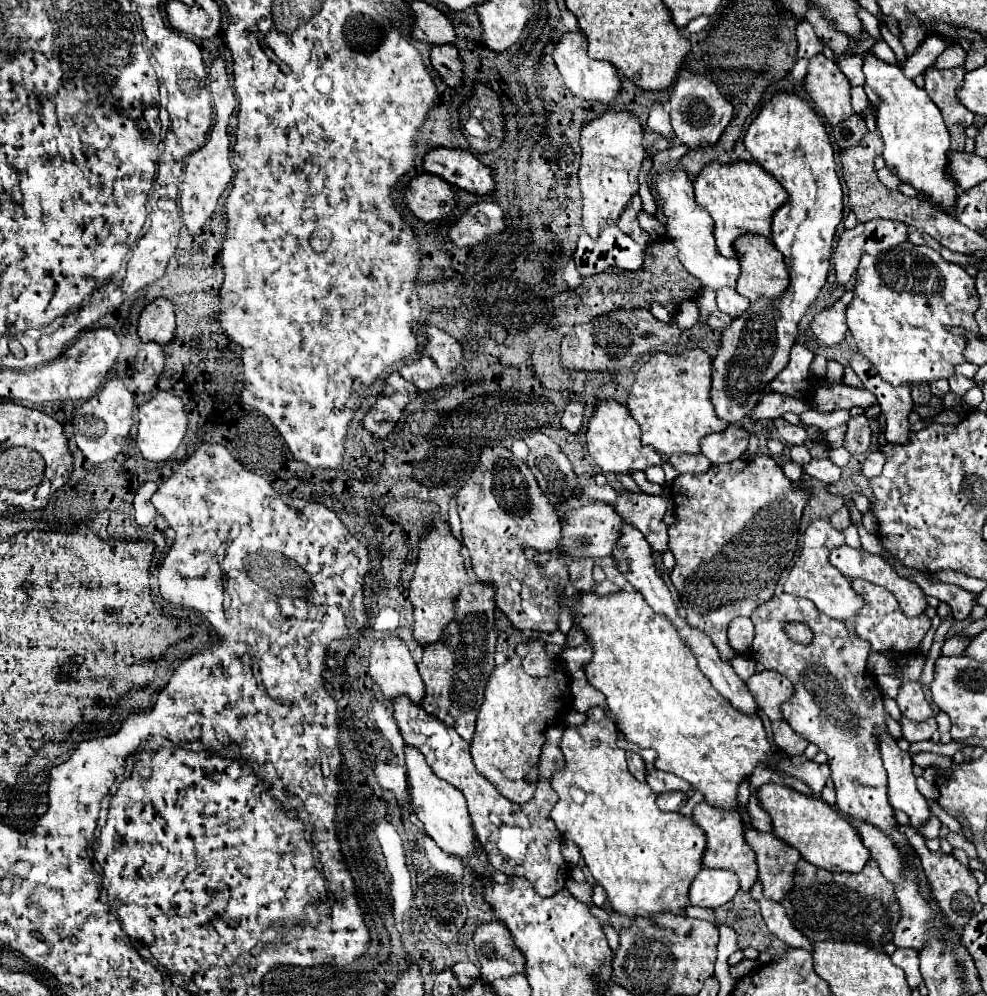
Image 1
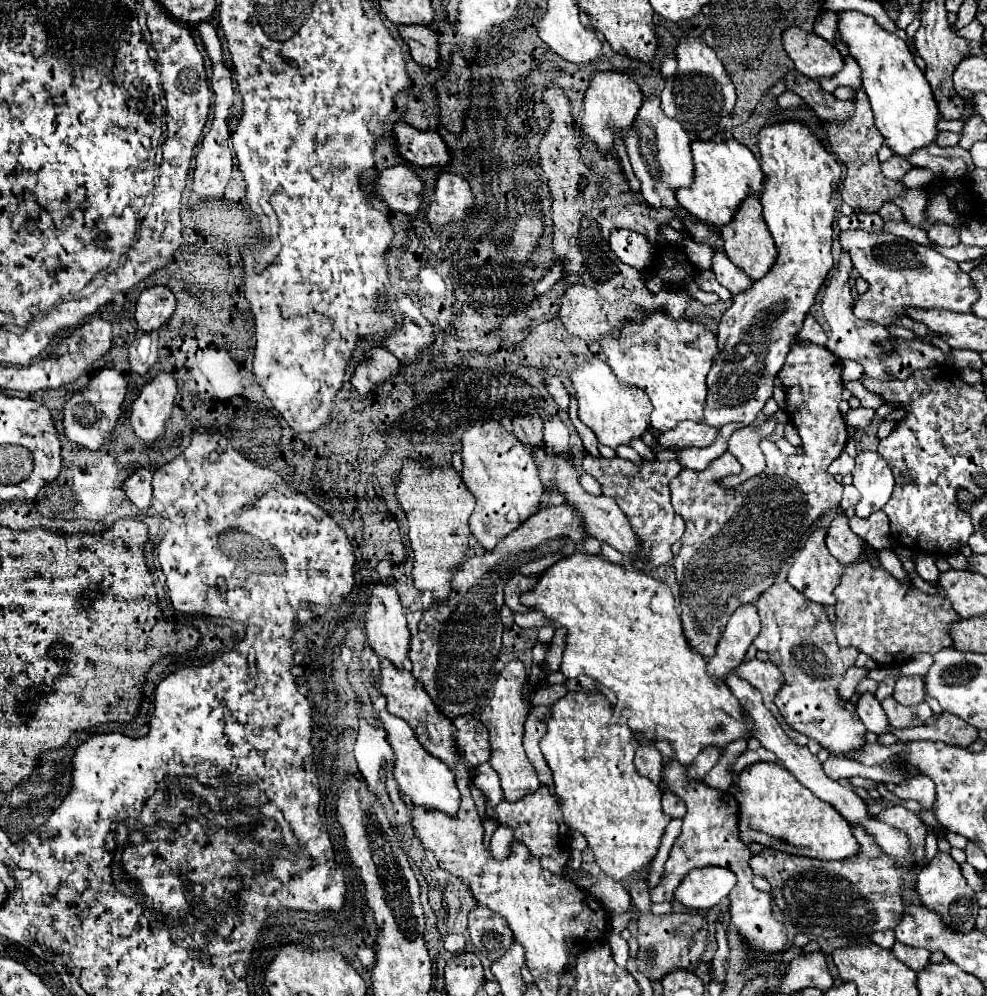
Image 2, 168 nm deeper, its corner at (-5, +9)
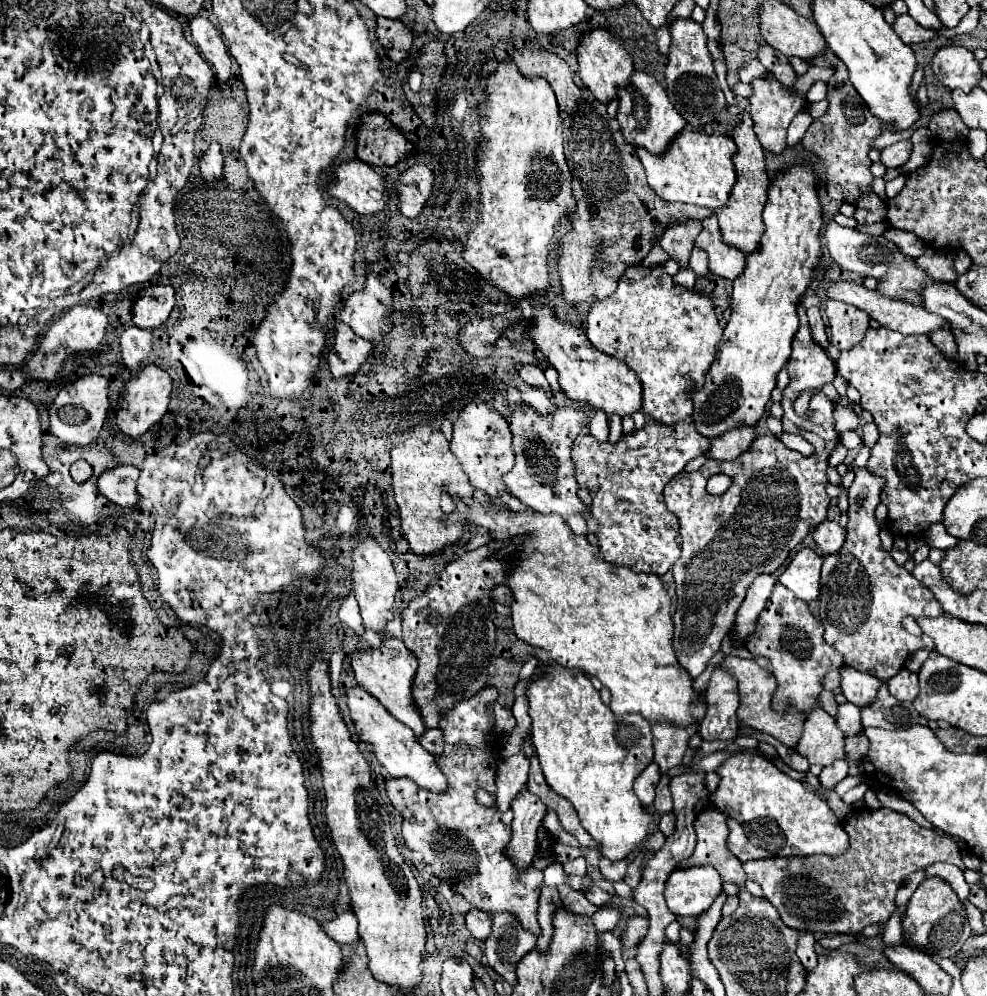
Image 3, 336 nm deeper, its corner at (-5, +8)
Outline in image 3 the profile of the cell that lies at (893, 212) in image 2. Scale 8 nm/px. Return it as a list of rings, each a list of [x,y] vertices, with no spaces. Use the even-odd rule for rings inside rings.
[[[872,192],[868,198],[862,198],[860,204],[856,204],[854,218],[860,224],[874,224],[874,222],[886,220],[886,204],[880,202],[880,198]]]

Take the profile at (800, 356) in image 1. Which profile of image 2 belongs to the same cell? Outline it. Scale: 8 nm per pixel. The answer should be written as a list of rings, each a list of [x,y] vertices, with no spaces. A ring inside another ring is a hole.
[[[808,313],[806,319],[804,319],[804,327],[802,327],[800,333],[798,333],[798,339],[802,339],[802,341],[812,341],[812,343],[818,343],[818,345],[824,345],[824,343],[826,343],[826,333],[824,333],[822,325]]]

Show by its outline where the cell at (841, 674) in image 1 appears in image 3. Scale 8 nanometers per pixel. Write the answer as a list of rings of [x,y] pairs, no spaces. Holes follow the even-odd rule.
[[[778,582],[758,618],[756,632],[748,638],[748,650],[756,656],[766,656],[772,662],[772,674],[778,682],[772,698],[772,710],[784,714],[788,706],[794,706],[798,712],[808,716],[812,710],[822,706],[818,696],[824,690],[824,676],[844,664],[842,656],[824,642],[822,634],[824,626],[810,614],[808,604]]]

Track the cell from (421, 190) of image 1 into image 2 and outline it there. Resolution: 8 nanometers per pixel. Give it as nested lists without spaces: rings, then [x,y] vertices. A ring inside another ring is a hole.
[[[396,165],[382,169],[374,179],[374,197],[380,199],[390,211],[400,211],[406,215],[418,215],[420,211],[420,177],[406,165]]]

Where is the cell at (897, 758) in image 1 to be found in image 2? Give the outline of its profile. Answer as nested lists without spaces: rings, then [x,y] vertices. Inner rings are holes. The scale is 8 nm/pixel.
[[[862,693],[856,703],[856,713],[864,727],[872,733],[886,733],[888,731],[888,717],[884,709],[880,707],[880,701],[874,697],[874,693]]]

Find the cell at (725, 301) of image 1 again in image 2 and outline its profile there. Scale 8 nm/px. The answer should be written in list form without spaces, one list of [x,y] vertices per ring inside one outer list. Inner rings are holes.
[[[714,253],[712,271],[716,273],[718,283],[724,285],[732,295],[738,295],[740,291],[748,289],[748,285],[752,285],[752,279],[742,269],[738,269],[724,253]]]

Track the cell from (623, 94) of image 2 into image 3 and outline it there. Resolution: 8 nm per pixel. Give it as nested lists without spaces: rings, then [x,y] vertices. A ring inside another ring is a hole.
[[[592,30],[590,34],[586,34],[578,46],[578,62],[580,62],[580,78],[584,82],[584,86],[594,94],[594,98],[602,104],[610,104],[612,100],[618,100],[618,90],[628,88],[630,76],[632,76],[632,60],[628,56],[628,52],[624,50],[622,42],[608,30]]]

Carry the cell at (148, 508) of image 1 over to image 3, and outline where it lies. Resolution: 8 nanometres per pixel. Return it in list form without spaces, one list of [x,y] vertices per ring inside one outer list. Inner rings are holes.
[[[118,466],[108,470],[98,480],[98,490],[114,504],[132,508],[138,504],[140,494],[136,490],[136,482],[140,478],[140,470],[136,466]]]

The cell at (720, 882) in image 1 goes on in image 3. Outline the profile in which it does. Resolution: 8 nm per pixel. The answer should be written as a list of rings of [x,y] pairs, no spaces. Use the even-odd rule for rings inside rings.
[[[712,866],[674,870],[666,880],[664,898],[676,916],[700,916],[722,892],[722,876]]]

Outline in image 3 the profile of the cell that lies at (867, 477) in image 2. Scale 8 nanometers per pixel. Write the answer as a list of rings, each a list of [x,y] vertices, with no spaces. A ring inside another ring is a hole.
[[[854,468],[854,482],[848,488],[848,502],[850,502],[850,522],[846,526],[848,530],[848,538],[840,550],[840,554],[830,554],[824,558],[824,566],[822,566],[822,594],[820,594],[820,620],[824,624],[824,640],[836,648],[842,656],[844,656],[844,664],[852,666],[856,670],[868,672],[876,678],[888,680],[894,674],[898,674],[906,660],[920,648],[926,650],[934,650],[934,642],[930,636],[922,634],[922,636],[914,636],[910,634],[902,622],[904,618],[912,616],[912,618],[934,618],[934,616],[942,616],[944,610],[940,606],[940,602],[936,602],[936,596],[924,588],[912,574],[908,574],[906,568],[898,566],[890,554],[886,554],[880,548],[880,526],[876,524],[874,518],[874,510],[880,504],[880,492],[884,490],[886,480],[874,472],[870,472],[868,468]]]

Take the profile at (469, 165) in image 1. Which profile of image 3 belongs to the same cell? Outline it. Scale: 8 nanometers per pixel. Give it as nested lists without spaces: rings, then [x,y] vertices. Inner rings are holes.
[[[364,116],[358,130],[356,154],[362,162],[372,166],[394,166],[404,158],[416,154],[416,146],[384,116]]]

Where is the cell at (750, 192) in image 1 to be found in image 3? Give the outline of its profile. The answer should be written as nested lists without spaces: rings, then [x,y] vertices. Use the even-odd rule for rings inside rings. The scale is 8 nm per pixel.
[[[682,130],[680,138],[672,144],[672,150],[664,154],[664,158],[656,158],[646,150],[636,150],[644,170],[648,174],[648,184],[660,198],[666,202],[684,202],[696,204],[710,210],[724,208],[728,204],[728,196],[736,184],[736,166],[732,156],[736,154],[736,144],[726,134],[706,134],[702,130]]]

